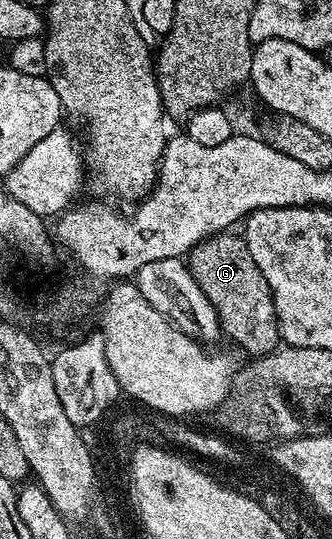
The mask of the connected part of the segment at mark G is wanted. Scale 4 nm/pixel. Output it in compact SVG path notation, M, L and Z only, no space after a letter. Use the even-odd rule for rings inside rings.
M234 232L213 234L190 249L188 267L204 296L208 296L216 308L218 323L222 325L225 337L230 337L250 356L270 354L279 349L278 321L272 292L268 288L268 280L264 280L264 272L256 268L256 260L252 260L248 252L245 237L238 235L237 238Z

